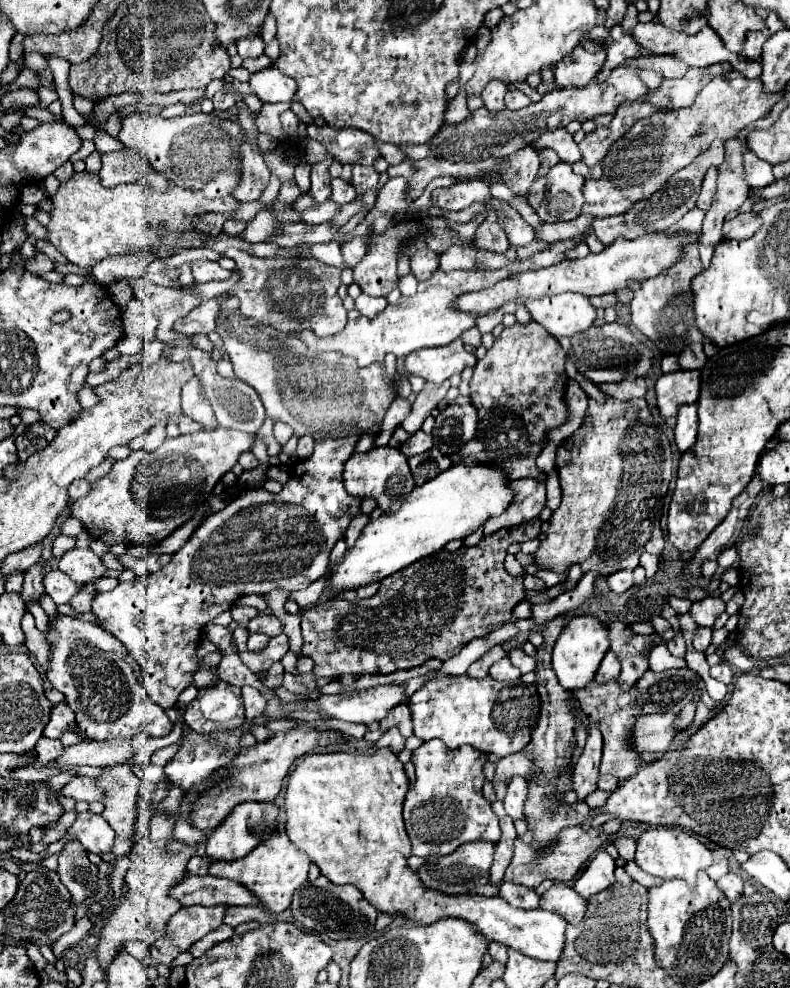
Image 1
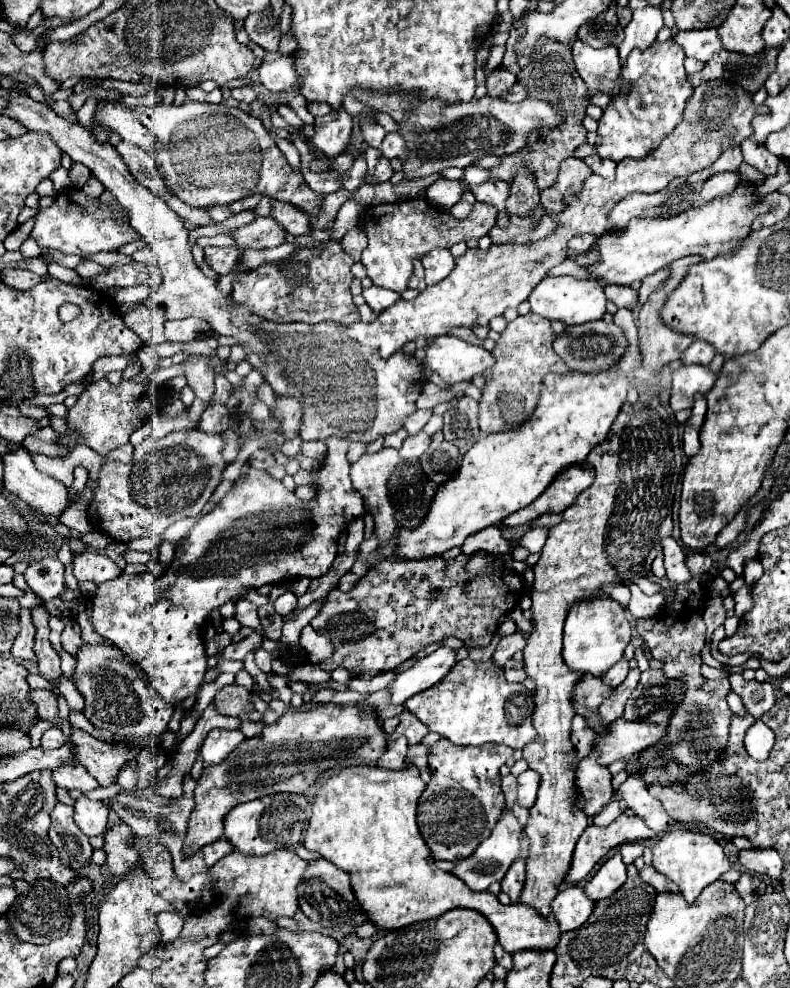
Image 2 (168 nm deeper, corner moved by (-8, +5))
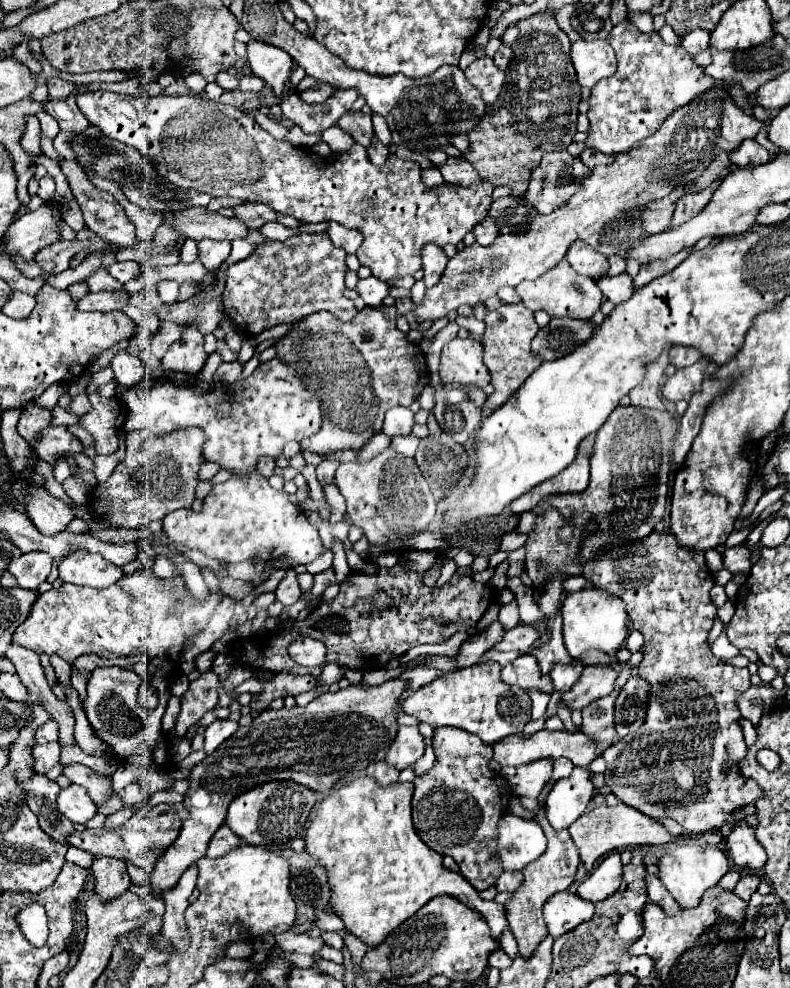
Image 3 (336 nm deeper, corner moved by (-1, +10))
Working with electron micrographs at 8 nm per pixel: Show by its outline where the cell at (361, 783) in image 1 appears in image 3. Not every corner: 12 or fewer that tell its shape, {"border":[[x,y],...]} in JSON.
{"border":[[360,776],[320,802],[304,842],[336,914],[376,946],[448,894],[508,928],[420,840],[412,782]]}

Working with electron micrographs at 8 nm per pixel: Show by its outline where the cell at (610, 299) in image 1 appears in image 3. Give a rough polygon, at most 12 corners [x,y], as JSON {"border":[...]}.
{"border":[[626,272],[602,276],[598,280],[602,294],[614,304],[634,294]]}

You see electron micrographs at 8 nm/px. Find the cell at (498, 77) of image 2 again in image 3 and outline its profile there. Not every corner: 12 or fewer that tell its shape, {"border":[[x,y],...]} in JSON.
{"border":[[500,46],[494,64],[500,70],[508,68],[512,50]]}

